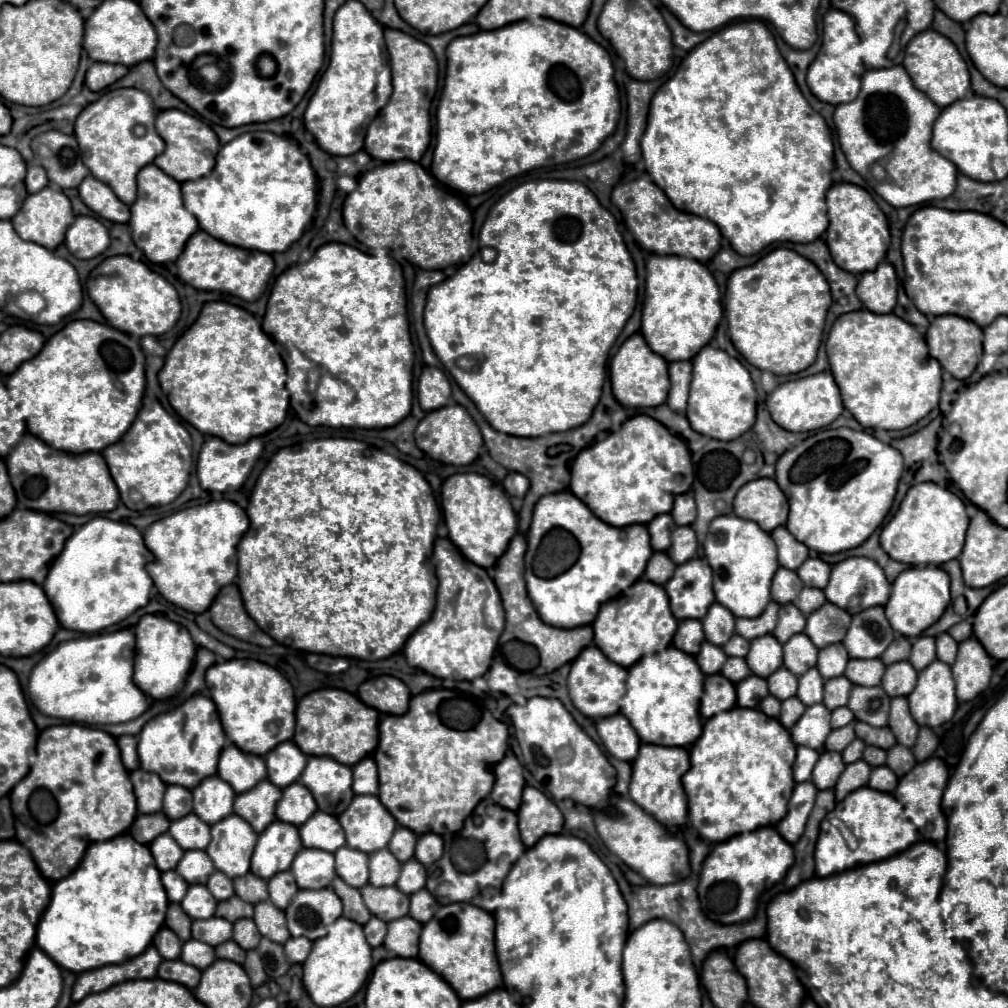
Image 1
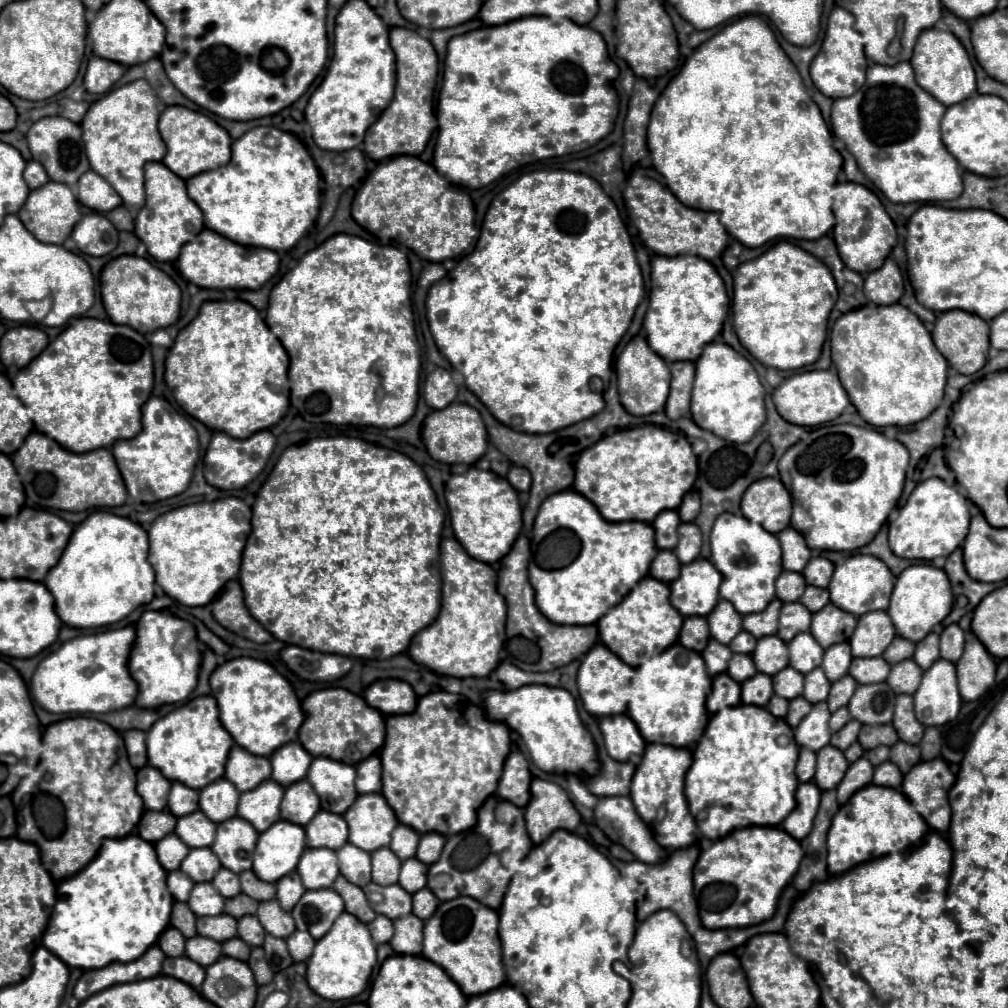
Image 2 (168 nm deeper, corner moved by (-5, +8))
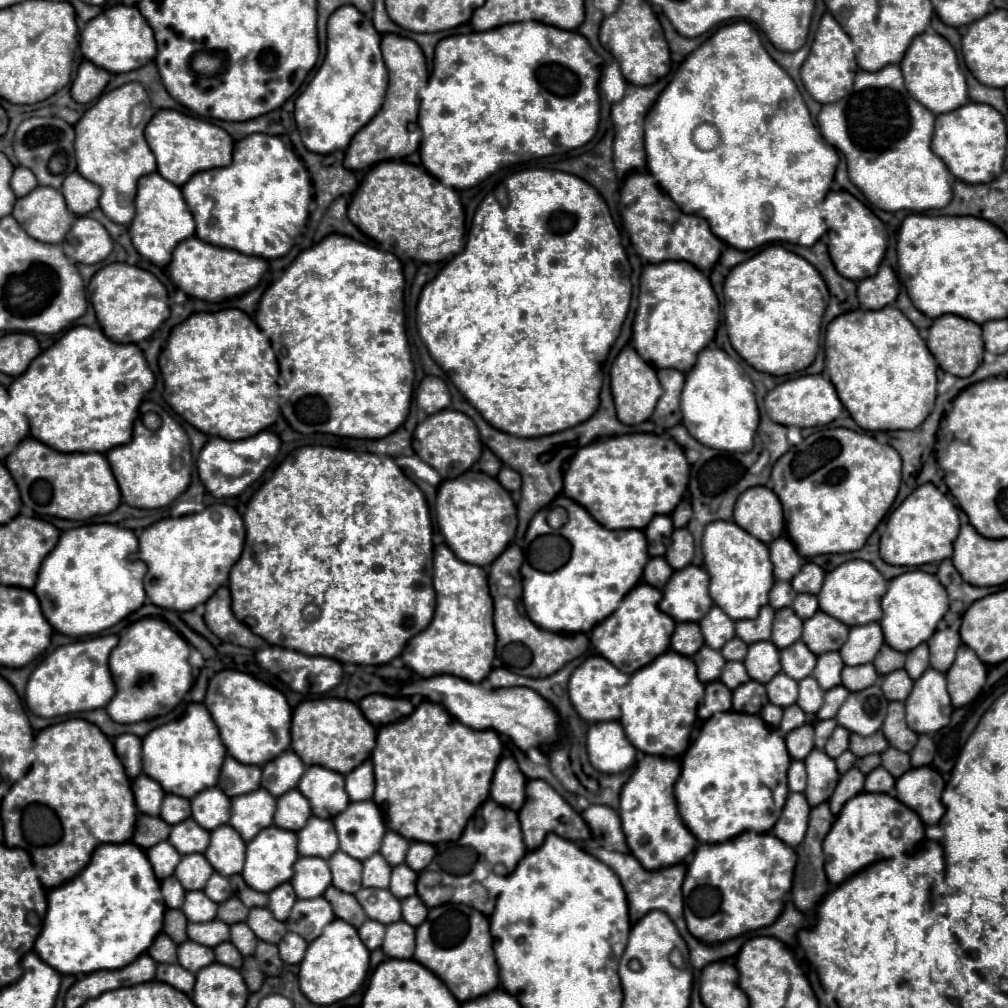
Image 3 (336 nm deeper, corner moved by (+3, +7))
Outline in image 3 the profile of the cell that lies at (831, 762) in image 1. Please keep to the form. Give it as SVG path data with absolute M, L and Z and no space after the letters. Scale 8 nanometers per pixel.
M813 749L809 753L809 757L805 759L805 767L807 767L805 797L807 797L807 801L811 801L811 807L829 801L829 797L835 791L835 785L839 781L835 761L831 757L827 757L825 751Z

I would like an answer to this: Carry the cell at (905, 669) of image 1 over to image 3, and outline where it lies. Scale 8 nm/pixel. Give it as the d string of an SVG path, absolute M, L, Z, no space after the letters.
M899 669L883 677L881 689L889 701L905 701L911 693L911 685L913 685L911 677L903 669Z

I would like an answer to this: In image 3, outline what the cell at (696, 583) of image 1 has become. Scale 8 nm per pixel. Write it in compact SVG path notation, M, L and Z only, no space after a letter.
M689 565L673 573L671 581L663 589L663 601L659 603L659 607L677 623L679 621L699 623L713 607L707 587L709 587L707 571L703 567Z

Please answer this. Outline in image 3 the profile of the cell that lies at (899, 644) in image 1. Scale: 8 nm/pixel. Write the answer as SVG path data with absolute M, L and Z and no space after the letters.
M883 645L883 649L877 653L875 661L873 661L877 673L883 677L895 669L903 669L905 665L905 653L899 653L895 649L891 649L889 645Z

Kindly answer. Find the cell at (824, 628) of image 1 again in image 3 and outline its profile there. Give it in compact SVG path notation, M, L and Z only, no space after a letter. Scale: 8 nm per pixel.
M817 611L811 619L803 623L803 643L811 649L811 653L827 653L839 651L843 641L847 641L849 627L841 621L829 617L823 611Z

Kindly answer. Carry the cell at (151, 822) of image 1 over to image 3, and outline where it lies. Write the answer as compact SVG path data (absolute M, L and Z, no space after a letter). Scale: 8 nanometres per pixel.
M139 815L133 843L139 845L141 849L149 849L151 845L157 845L159 841L167 841L169 831L171 831L171 827L161 817Z

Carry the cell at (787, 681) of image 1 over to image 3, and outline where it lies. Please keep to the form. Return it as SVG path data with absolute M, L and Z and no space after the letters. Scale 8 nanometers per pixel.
M783 671L777 673L767 685L767 697L773 705L779 707L791 707L797 701L797 681L787 677Z

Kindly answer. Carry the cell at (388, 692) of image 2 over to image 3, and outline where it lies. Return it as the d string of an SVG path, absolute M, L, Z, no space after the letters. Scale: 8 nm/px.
M381 693L363 697L359 707L363 709L363 715L367 717L367 721L371 721L371 725L375 727L387 725L391 721L401 721L403 717L409 717L415 709L409 699L403 699L403 697L395 699Z

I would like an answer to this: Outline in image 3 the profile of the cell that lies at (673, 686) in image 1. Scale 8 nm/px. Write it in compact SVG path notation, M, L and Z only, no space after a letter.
M667 651L627 677L627 683L621 687L617 721L623 725L631 745L647 755L681 757L689 747L697 709L704 698L705 685L697 679L695 663L675 651Z

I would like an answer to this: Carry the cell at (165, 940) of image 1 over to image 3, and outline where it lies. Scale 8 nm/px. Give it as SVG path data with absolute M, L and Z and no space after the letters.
M161 933L153 941L153 945L147 949L147 953L157 963L177 963L177 945L165 933Z

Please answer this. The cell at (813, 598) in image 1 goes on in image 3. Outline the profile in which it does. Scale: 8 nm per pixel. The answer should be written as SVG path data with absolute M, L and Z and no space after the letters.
M799 593L797 599L795 599L795 603L793 603L793 609L795 609L795 613L797 613L801 619L813 617L815 611L819 609L817 597L815 597L815 595L809 595L809 593Z

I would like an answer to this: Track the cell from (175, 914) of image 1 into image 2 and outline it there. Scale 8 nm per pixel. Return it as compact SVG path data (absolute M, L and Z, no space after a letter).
M175 902L175 908L171 912L171 926L173 928L179 928L185 938L191 938L197 934L195 920L197 920L197 916L189 910L189 906L185 902Z

